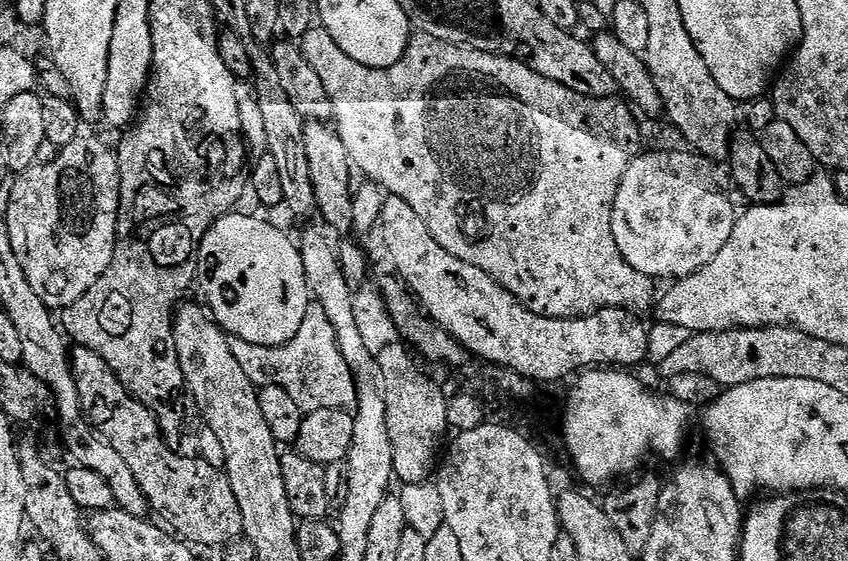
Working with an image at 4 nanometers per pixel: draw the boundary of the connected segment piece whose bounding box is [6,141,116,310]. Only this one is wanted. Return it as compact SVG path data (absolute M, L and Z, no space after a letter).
M73 141L55 153L53 160L36 162L32 168L25 170L11 181L12 193L8 196L8 233L10 246L14 246L14 254L22 266L22 274L26 274L26 282L30 282L34 294L42 298L47 308L63 310L70 307L110 266L110 258L114 258L116 234L98 234L98 236L76 236L68 240L68 236L58 236L58 190L56 180L60 170L76 170L80 166L92 164L92 154L86 154L86 160L80 156L80 146Z

